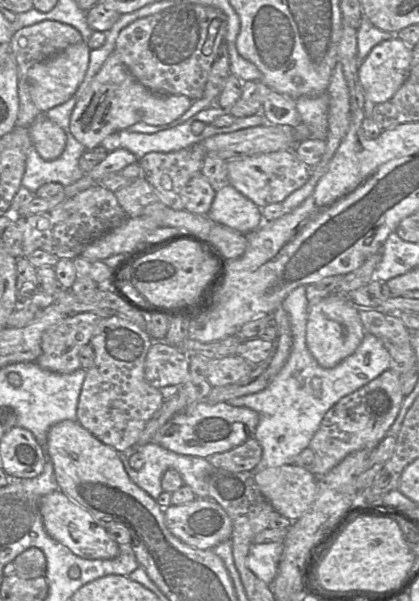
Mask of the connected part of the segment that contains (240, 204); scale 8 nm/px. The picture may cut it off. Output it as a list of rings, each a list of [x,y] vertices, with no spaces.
[[[227,184],[216,191],[207,215],[216,224],[248,235],[263,224],[261,210],[232,185]]]

